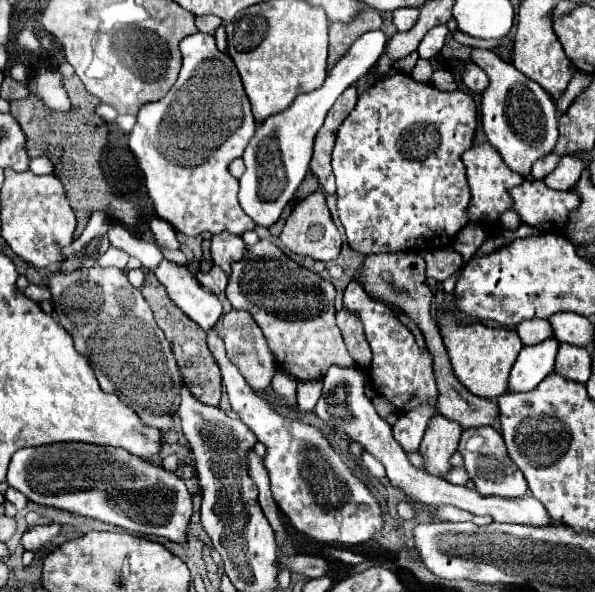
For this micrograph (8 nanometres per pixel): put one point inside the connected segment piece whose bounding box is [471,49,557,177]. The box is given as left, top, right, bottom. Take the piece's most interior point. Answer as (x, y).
(520, 120)

